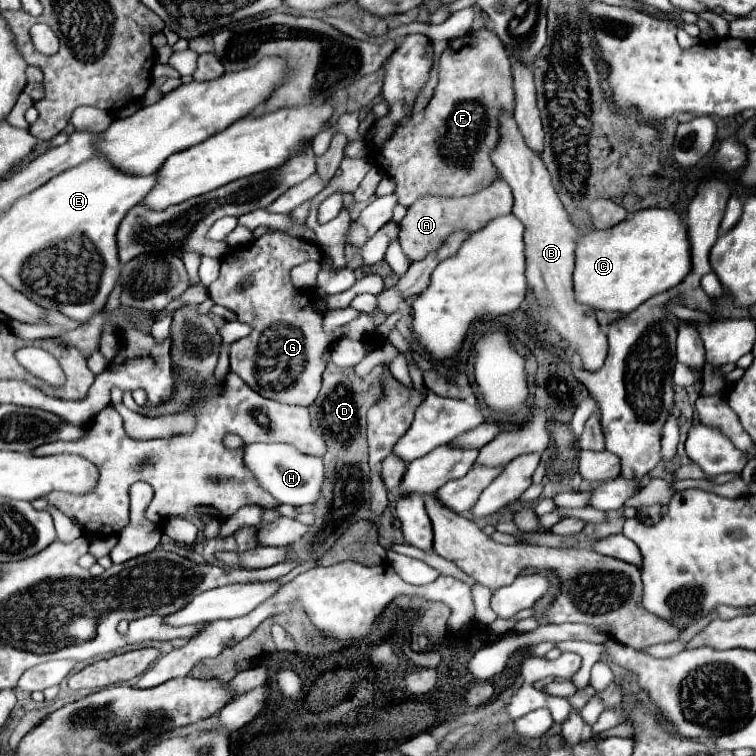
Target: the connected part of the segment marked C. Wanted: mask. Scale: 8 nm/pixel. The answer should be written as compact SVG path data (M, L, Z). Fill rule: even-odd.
M644 209L628 215L618 227L588 231L576 239L574 295L578 303L606 313L628 315L652 295L668 291L690 271L686 229L672 209Z

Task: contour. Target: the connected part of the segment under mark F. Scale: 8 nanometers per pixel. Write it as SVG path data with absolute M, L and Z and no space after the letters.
M476 29L462 37L454 37L448 41L448 45L450 47L440 55L438 85L428 105L420 113L410 115L406 123L398 123L394 127L394 133L380 147L375 148L375 164L394 179L394 195L404 207L412 205L420 195L472 195L498 179L498 171L490 155L500 141L502 111L514 113L514 89L508 51L502 45L502 39L490 29Z

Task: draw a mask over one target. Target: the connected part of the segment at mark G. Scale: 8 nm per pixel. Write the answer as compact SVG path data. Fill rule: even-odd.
M272 231L246 247L228 251L220 261L220 277L208 287L210 299L216 305L224 305L238 315L238 321L252 325L248 337L230 345L230 371L242 377L244 383L262 397L308 407L320 391L322 371L326 367L322 353L332 339L324 335L322 315L312 309L308 295L296 293L288 277L292 267L308 259L320 261L320 257L322 251L318 245L282 231ZM242 279L252 281L250 289L238 289Z

